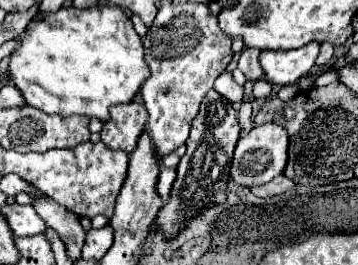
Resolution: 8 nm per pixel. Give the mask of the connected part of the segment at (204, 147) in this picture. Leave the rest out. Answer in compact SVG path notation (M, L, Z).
M210 89L206 101L202 101L198 117L192 123L192 131L186 141L188 151L176 167L176 181L172 185L170 197L154 219L156 229L162 231L166 241L176 237L186 227L186 223L192 221L202 211L226 201L226 185L230 179L232 155L238 139L240 139L240 125L236 119L234 105L228 99L224 99L218 91Z

